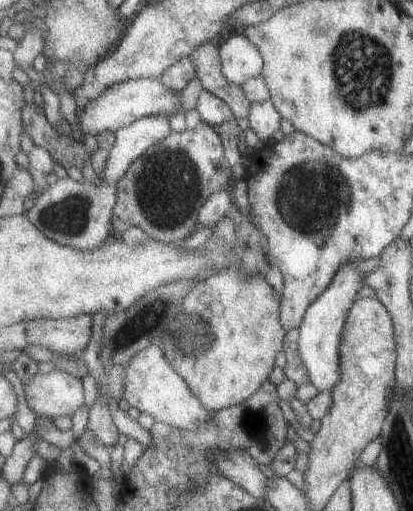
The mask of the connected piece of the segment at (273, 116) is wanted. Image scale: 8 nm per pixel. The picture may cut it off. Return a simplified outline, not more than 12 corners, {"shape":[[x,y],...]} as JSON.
{"shape":[[271,99],[253,103],[250,128],[265,143],[281,130],[281,112]]}

